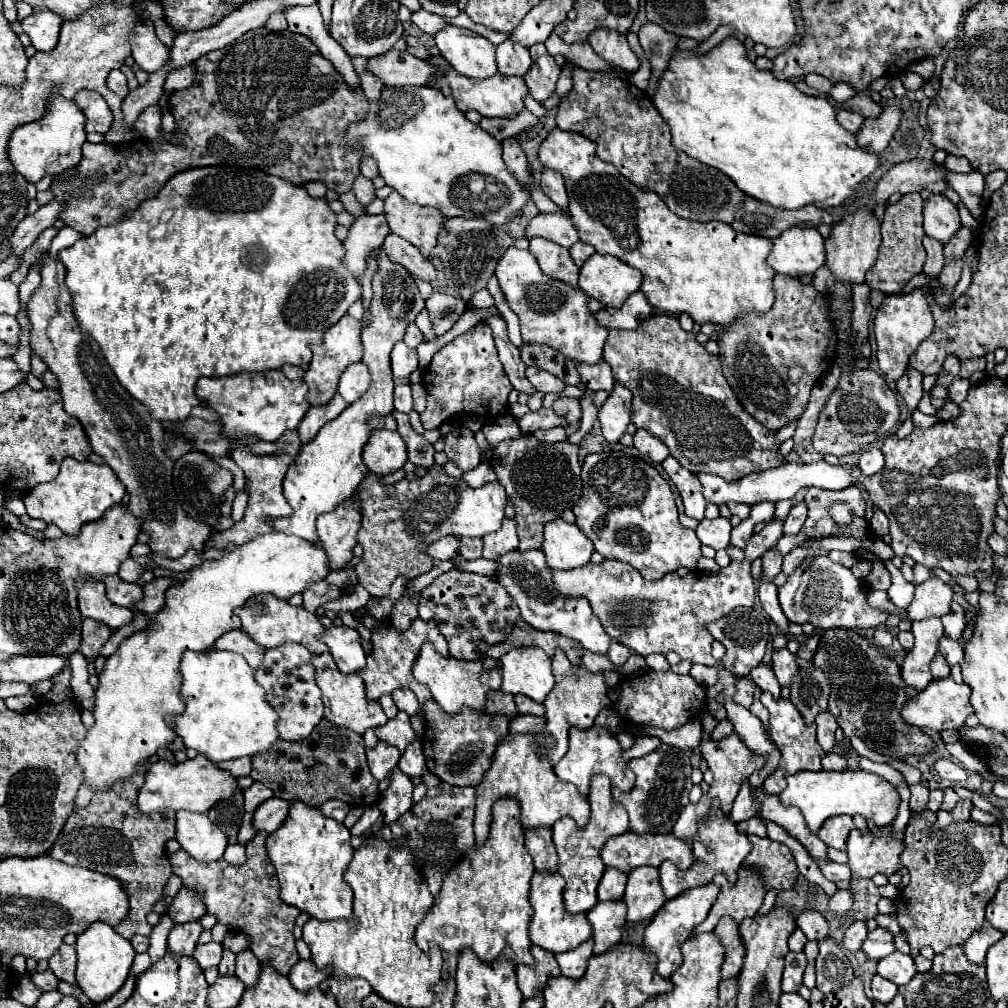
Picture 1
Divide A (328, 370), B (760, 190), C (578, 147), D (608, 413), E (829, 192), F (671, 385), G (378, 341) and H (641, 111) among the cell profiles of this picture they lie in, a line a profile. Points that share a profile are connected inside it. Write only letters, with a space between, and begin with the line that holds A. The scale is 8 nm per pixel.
A
B E
C
D
F
G
H

